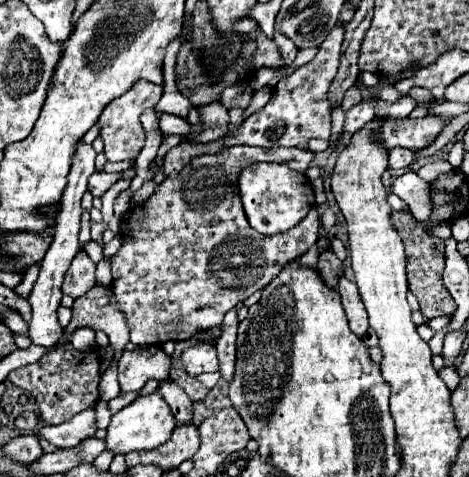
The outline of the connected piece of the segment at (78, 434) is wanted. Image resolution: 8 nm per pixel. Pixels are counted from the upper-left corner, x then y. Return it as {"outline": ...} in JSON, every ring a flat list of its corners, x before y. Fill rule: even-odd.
{"outline":[[93,404,59,426,43,426,37,432,37,436,43,436,57,448,75,448,85,438,93,438,95,432,97,432,97,416]]}

